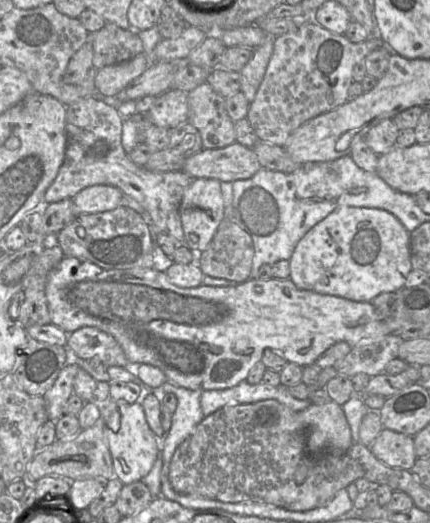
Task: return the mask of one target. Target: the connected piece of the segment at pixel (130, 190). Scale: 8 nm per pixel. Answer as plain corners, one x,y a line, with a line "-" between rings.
85,97
67,106
65,157
55,180
45,192
44,205
72,199
90,186
111,185
142,206
148,213
147,224
156,234
167,234
183,245
184,231
179,208
193,178
183,171
158,173
135,165
121,143
123,121
116,106
108,105
99,98

